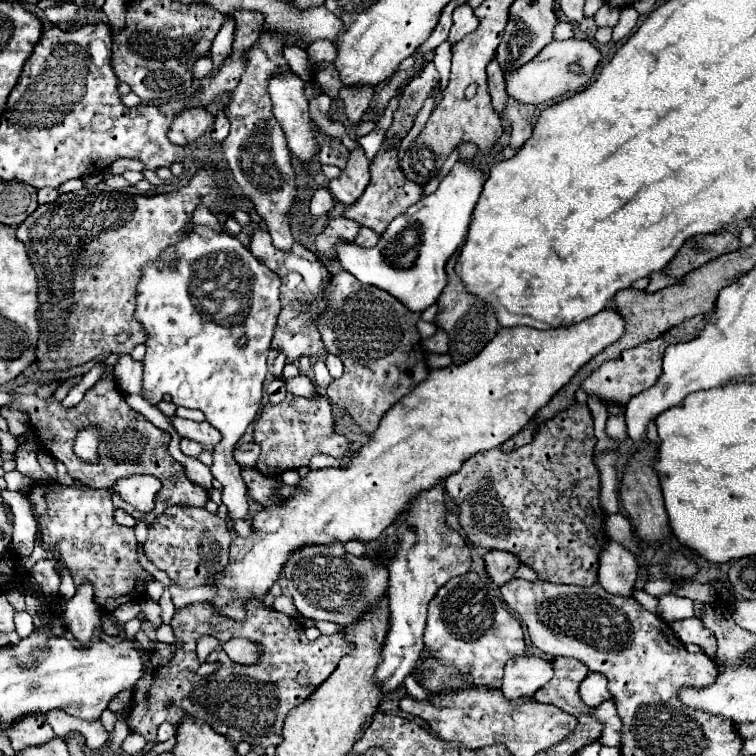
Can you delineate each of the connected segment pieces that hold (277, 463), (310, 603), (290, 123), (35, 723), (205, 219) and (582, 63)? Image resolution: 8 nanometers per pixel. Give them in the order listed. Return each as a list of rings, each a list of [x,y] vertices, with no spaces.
[[[286,394],[286,398],[272,406],[266,404],[260,418],[254,424],[254,442],[260,444],[260,464],[256,466],[264,476],[276,478],[286,470],[306,466],[314,454],[330,454],[336,458],[346,458],[350,454],[350,442],[334,432],[332,408],[326,396],[302,398]]]
[[[332,544],[332,546],[308,546],[302,548],[302,552],[294,552],[284,566],[284,578],[286,578],[286,590],[292,596],[298,612],[304,618],[314,618],[314,620],[330,620],[336,624],[352,624],[356,622],[364,612],[368,612],[370,606],[378,604],[386,592],[388,586],[388,570],[378,568],[372,564],[368,558],[356,558],[344,552],[342,544]]]
[[[284,72],[284,76],[274,76],[268,84],[268,92],[274,104],[274,116],[278,120],[278,124],[282,126],[286,140],[288,140],[288,148],[290,152],[302,162],[302,164],[310,164],[312,158],[318,154],[320,146],[316,142],[316,130],[314,130],[314,122],[308,114],[308,100],[302,92],[304,82],[294,74],[294,72]]]
[[[28,716],[28,720],[20,720],[12,732],[8,732],[8,738],[12,742],[12,748],[16,752],[26,750],[34,744],[44,744],[54,736],[50,724],[46,722],[46,716]]]
[[[198,204],[196,210],[194,210],[192,220],[194,220],[194,224],[202,224],[202,226],[210,226],[210,228],[214,228],[214,230],[222,230],[218,218],[216,218],[206,206],[200,206],[200,204]]]
[[[562,40],[542,48],[542,52],[528,64],[506,74],[506,92],[520,104],[542,104],[548,100],[560,100],[566,92],[578,92],[586,88],[594,76],[594,68],[600,62],[600,52],[588,40]]]

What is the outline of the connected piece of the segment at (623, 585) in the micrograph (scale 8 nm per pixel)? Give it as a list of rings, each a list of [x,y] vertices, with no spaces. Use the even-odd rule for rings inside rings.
[[[608,542],[608,548],[600,556],[600,570],[598,570],[600,586],[614,596],[632,598],[636,574],[638,574],[636,558],[630,556],[630,552],[624,546]]]

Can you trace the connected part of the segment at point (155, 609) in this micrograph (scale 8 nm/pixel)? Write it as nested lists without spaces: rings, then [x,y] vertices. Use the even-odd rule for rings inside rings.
[[[146,596],[142,602],[140,602],[140,606],[142,606],[142,612],[146,614],[146,618],[150,620],[150,624],[154,626],[154,628],[158,628],[162,622],[160,622],[160,604],[158,602],[154,602],[150,596]]]

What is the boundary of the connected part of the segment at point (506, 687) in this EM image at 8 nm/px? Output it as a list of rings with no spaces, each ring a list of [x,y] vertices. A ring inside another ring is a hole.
[[[520,656],[516,660],[508,660],[504,666],[502,692],[508,700],[530,698],[552,678],[552,666],[548,660],[536,656]]]

